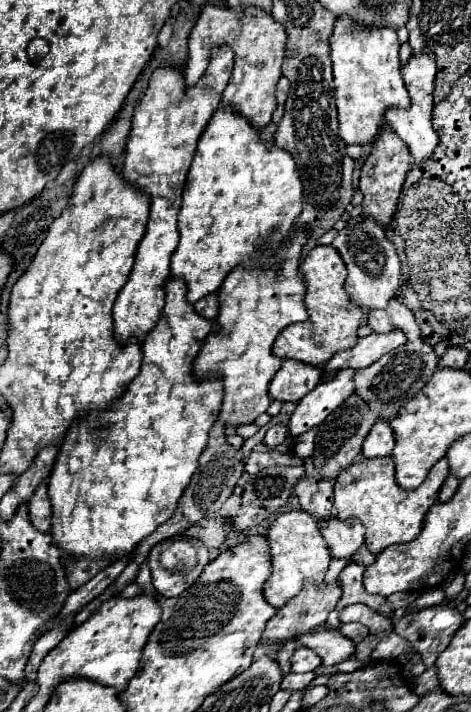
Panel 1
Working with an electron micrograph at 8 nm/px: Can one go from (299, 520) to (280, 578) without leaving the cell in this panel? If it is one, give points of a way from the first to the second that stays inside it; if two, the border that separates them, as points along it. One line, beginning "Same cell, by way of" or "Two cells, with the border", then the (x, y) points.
Same cell, by way of (293, 554)

